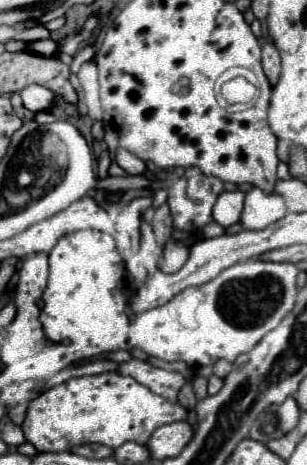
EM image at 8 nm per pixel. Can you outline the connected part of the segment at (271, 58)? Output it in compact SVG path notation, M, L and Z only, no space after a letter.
M265 44L261 60L263 60L263 72L265 72L265 76L269 78L271 84L275 84L277 78L279 78L279 68L281 68L281 58L279 58L277 48L273 44Z

